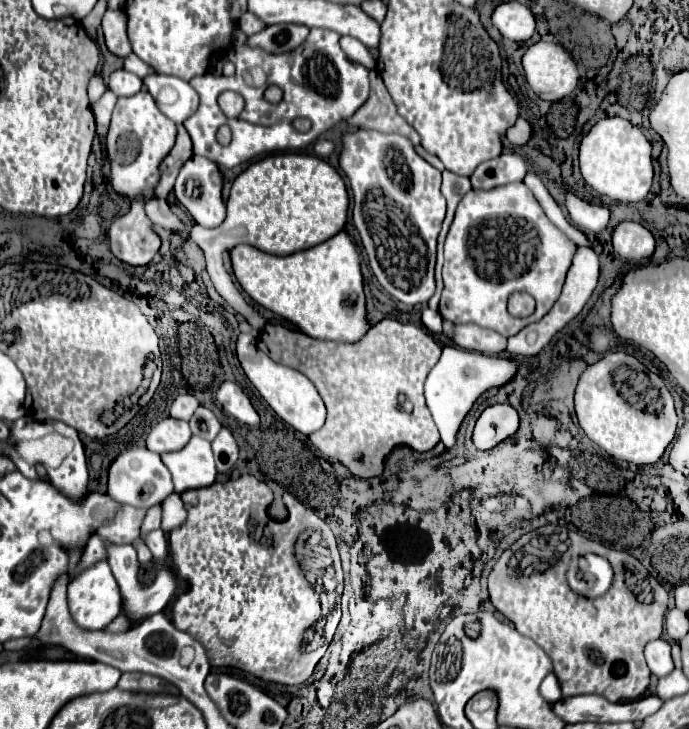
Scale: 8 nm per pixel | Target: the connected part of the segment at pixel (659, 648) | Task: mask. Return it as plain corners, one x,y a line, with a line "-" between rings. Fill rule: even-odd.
653,640
645,646
645,660
649,664
651,674
655,676
665,676
673,670
673,660
671,660
671,644
667,640

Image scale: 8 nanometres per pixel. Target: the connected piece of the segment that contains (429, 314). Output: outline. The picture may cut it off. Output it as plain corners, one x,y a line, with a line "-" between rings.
425,308
425,310
423,310
423,316
421,316
421,322
423,322
423,326
425,326
431,334
441,334
441,332
443,332
443,318
441,318
441,314
435,312
435,310

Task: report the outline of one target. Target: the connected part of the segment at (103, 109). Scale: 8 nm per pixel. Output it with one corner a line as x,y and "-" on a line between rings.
107,90
107,92
95,102
93,114
95,114
95,122
97,122
99,126
109,126
109,118
111,118
111,110
113,110
115,100
117,100
117,96
115,96
111,90

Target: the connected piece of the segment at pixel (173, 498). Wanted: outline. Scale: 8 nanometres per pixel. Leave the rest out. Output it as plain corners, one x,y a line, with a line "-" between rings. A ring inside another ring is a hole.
171,494
165,502
163,502
163,524
161,528
165,532
171,532
173,528
177,528
181,524
181,520
187,518
187,512
185,512
185,506
179,498
179,494

